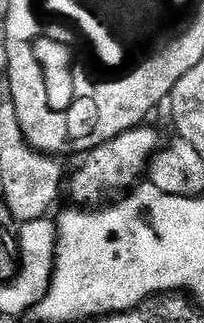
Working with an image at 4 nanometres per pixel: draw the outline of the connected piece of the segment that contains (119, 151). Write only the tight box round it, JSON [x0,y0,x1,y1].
[67,124,162,208]

